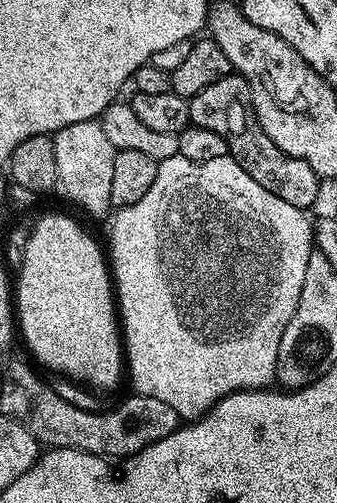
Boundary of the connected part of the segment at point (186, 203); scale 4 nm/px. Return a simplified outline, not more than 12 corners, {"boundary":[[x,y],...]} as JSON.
{"boundary":[[235,158],[160,162],[108,262],[133,393],[277,379],[315,253]]}

